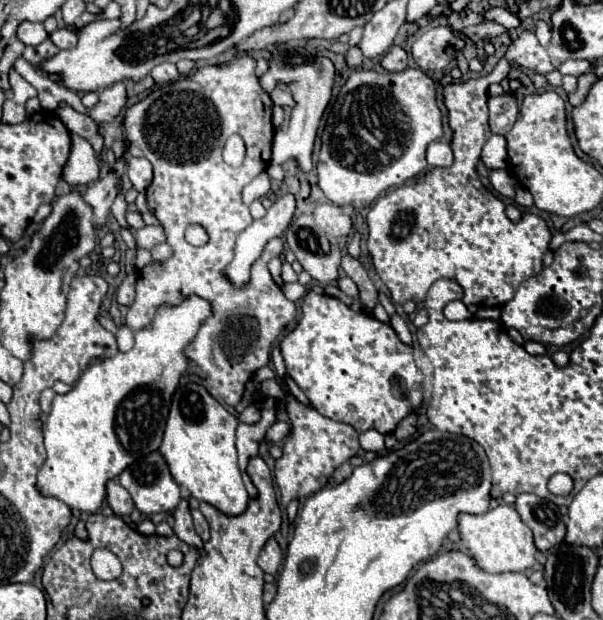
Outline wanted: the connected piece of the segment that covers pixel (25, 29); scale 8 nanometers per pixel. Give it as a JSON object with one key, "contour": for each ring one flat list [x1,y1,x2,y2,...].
{"contour":[[21,23,19,25,19,31,17,31,17,39,23,43,23,45,29,45,29,47,35,47,39,43,43,43,47,39,47,31,43,29,41,23]]}

